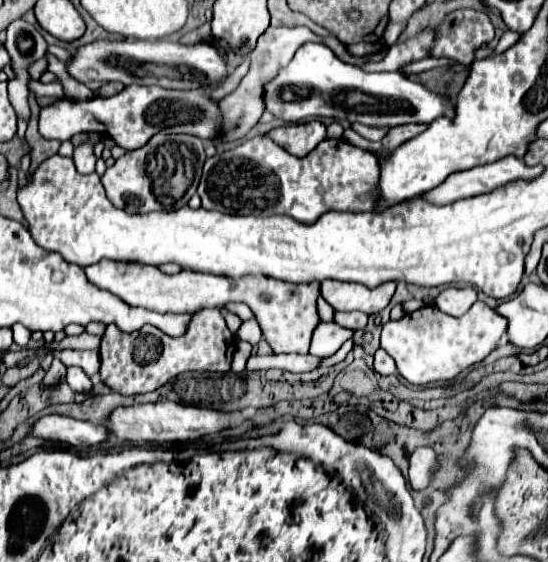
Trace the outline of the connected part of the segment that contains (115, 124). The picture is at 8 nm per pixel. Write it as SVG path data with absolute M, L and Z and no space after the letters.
M129 85L119 95L101 99L93 97L89 101L61 99L51 107L41 109L39 131L47 139L67 141L77 133L105 133L119 147L139 149L157 133L189 133L201 137L203 141L213 139L213 129L217 127L217 103L211 101L205 89L195 91L169 91L157 85L141 87Z

